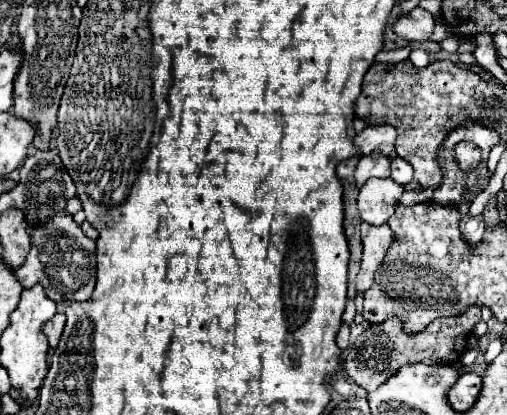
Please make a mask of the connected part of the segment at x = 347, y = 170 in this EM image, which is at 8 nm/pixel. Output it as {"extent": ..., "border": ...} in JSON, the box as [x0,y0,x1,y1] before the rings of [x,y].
{"extent":[337,156,357,184],"border":[[[355,156],[349,158],[349,160],[345,160],[345,162],[341,162],[341,164],[337,166],[337,176],[339,176],[339,178],[347,178],[347,180],[350,180],[350,182],[354,184],[353,170],[355,170],[355,166],[357,166],[357,158],[355,158]]]}

